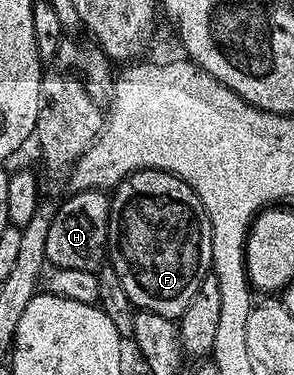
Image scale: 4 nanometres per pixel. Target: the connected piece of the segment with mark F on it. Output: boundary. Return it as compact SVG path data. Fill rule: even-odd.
M155 168L131 172L112 189L106 243L109 267L116 270L120 283L124 285L124 294L128 294L135 309L171 318L181 317L214 263L212 226L200 198L188 182L176 178L171 172Z

